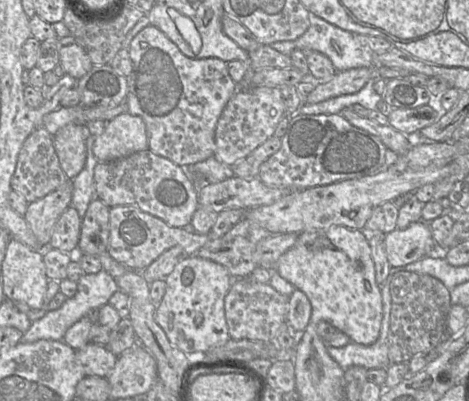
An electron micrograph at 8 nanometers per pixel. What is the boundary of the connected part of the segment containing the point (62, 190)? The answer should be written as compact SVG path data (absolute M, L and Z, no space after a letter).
M67 180L56 191L28 204L23 216L42 246L50 246L52 230L57 220L71 206L72 192L72 180Z

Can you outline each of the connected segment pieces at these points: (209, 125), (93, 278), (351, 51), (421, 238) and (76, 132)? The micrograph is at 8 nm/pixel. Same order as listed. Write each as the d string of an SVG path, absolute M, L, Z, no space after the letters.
M149 25L142 29L129 45L132 72L127 77L125 99L127 112L142 118L146 125L148 149L185 168L205 161L215 153L215 130L225 106L239 89L228 72L227 63L219 58L191 59L161 30Z
M108 252L94 256L97 256L100 260L103 269L97 273L83 275L76 282L78 286L76 294L68 298L60 308L50 310L42 318L33 321L20 342L33 343L38 340L63 340L65 333L73 324L88 314L97 312L100 307L108 303L111 296L118 290L114 277L121 276L132 269L114 260Z
M311 12L309 14L309 20L309 28L299 38L293 41L275 42L270 46L285 55L290 55L295 49L320 52L332 61L337 72L359 67L375 68L375 55L367 47L362 45L353 33L343 30Z
M418 221L407 228L398 229L385 235L385 250L392 267L415 262L436 252L436 243L428 223Z
M72 123L53 135L60 166L68 179L75 178L84 168L87 158L86 124Z

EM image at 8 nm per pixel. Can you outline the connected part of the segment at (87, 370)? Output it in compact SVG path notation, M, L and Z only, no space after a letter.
M88 343L84 347L75 350L75 356L86 376L99 377L107 377L113 370L118 358L105 345L94 343Z

